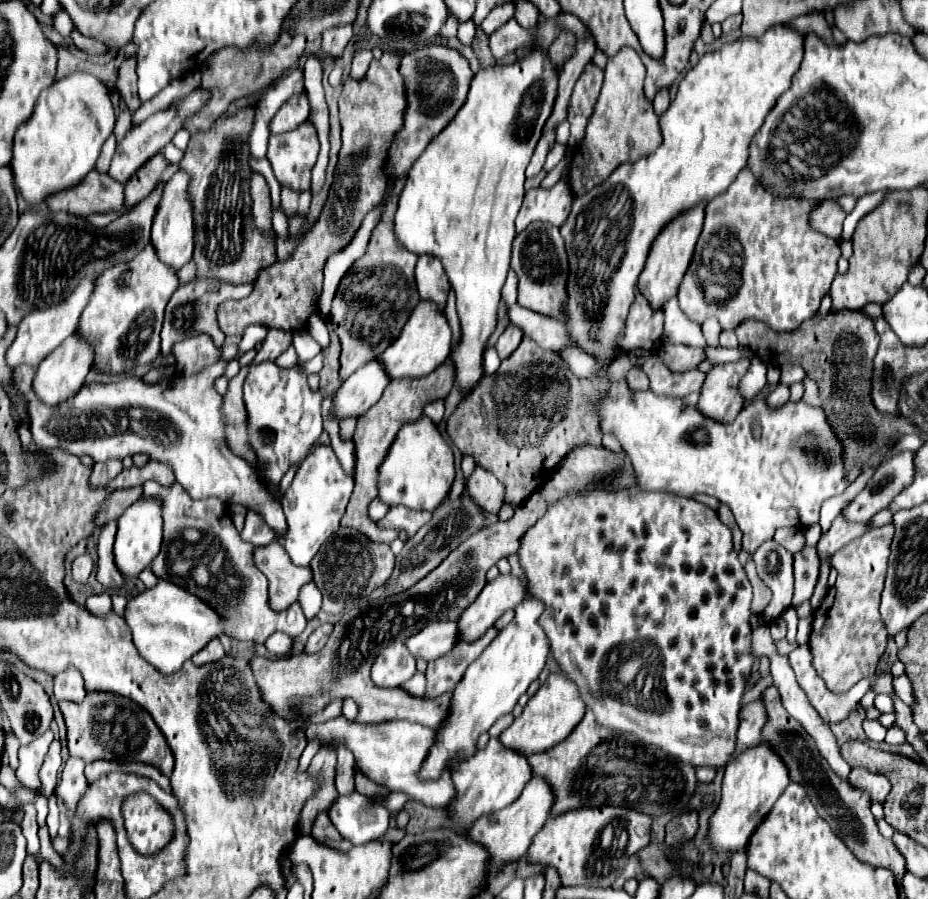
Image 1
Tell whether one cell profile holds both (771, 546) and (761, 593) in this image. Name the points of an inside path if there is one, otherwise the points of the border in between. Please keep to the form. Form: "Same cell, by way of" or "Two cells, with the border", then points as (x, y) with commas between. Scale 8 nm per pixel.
Two cells, with the border (751, 557), (755, 562), (758, 576), (771, 590), (770, 603), (763, 609), (761, 614)

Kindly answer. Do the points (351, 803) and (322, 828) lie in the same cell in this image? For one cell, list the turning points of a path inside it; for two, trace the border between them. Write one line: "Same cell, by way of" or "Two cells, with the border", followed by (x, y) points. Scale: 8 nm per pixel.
Two cells, with the border (327, 811), (336, 830), (342, 835), (342, 838), (349, 840), (353, 846)

